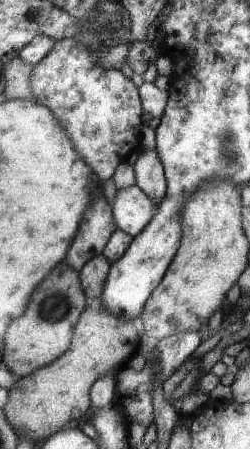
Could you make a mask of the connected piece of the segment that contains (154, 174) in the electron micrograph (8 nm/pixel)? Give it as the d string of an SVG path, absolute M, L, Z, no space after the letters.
M157 149L143 150L134 164L134 171L136 184L155 201L156 207L159 206L167 194L168 180Z

